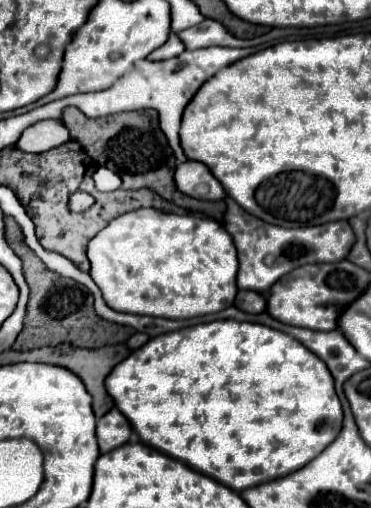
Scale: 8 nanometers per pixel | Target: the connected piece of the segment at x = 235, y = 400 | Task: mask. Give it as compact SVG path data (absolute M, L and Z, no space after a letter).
M215 320L215 322L197 324L197 326L189 326L189 328L183 328L183 330L175 330L175 332L155 336L147 344L143 344L141 348L133 350L125 360L121 360L111 370L111 374L107 376L105 386L107 386L107 392L111 394L111 398L115 400L115 406L127 418L117 408L113 408L103 418L97 420L97 440L99 440L99 448L101 448L103 454L111 452L113 448L119 448L121 444L125 444L131 438L133 430L135 430L139 434L141 442L145 442L147 446L151 446L155 450L161 450L163 454L167 454L175 460L185 462L193 470L199 470L201 474L207 474L209 478L215 478L217 482L229 486L235 492L241 492L241 490L251 488L251 486L259 486L263 482L269 482L269 480L275 480L279 476L287 476L289 472L299 470L301 466L305 466L309 460L313 460L323 448L327 448L337 438L337 434L341 430L341 422L343 422L341 402L337 398L337 392L335 392L335 386L333 386L333 376L327 370L325 362L321 358L315 358L315 354L311 354L311 350L307 350L299 340L293 340L289 334L283 334L281 330L273 330L269 326L251 324L251 322Z

